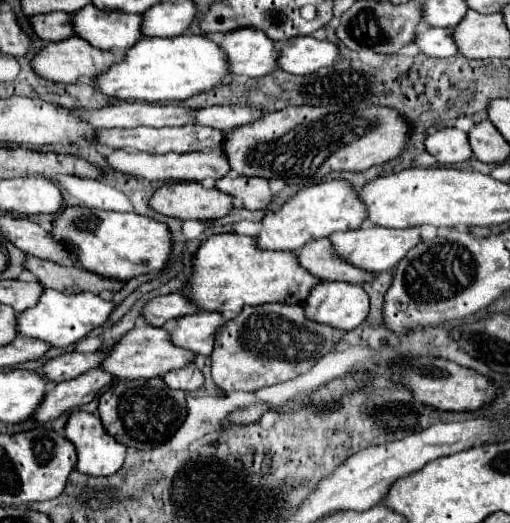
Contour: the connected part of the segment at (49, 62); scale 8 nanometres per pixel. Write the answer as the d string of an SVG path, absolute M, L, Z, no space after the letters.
M72 36L68 40L62 40L62 42L52 42L52 44L46 44L40 54L36 54L34 62L32 62L32 68L36 70L38 76L46 78L46 80L52 80L52 82L76 82L78 78L94 78L94 76L100 76L102 72L106 72L112 64L120 62L122 60L122 52L104 52L104 50L98 50L94 48L92 44L88 44L84 38L80 36Z

